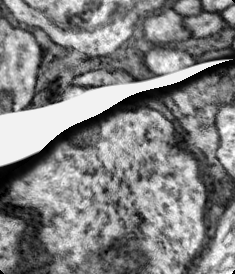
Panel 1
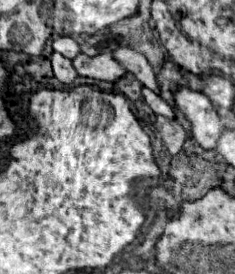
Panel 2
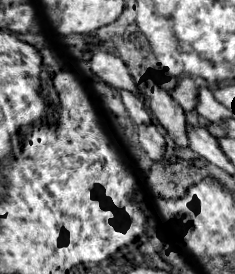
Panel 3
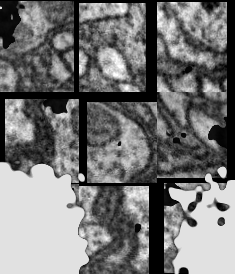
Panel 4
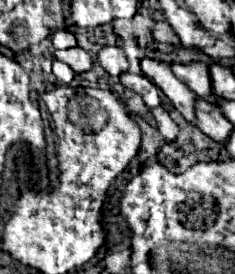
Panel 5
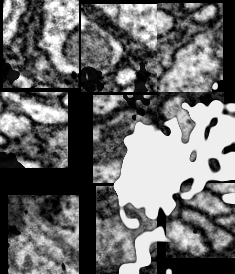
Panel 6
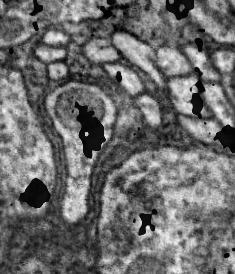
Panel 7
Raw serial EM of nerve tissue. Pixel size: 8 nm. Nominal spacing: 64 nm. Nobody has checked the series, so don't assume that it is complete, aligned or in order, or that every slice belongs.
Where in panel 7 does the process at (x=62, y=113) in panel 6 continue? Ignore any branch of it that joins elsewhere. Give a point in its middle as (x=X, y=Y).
(x=141, y=55)

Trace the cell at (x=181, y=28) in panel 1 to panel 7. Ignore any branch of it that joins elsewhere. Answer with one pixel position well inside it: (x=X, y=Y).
(x=172, y=61)

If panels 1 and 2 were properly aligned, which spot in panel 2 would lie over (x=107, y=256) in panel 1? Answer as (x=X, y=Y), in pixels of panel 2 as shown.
(x=30, y=200)

